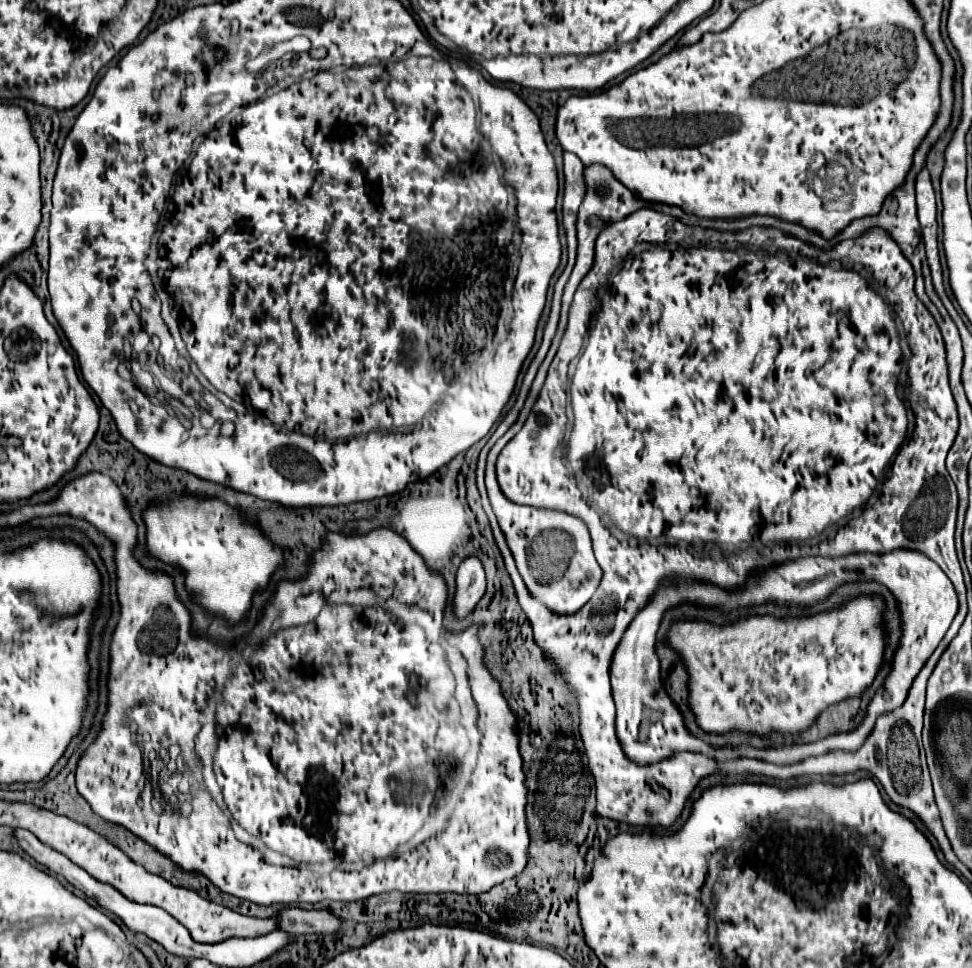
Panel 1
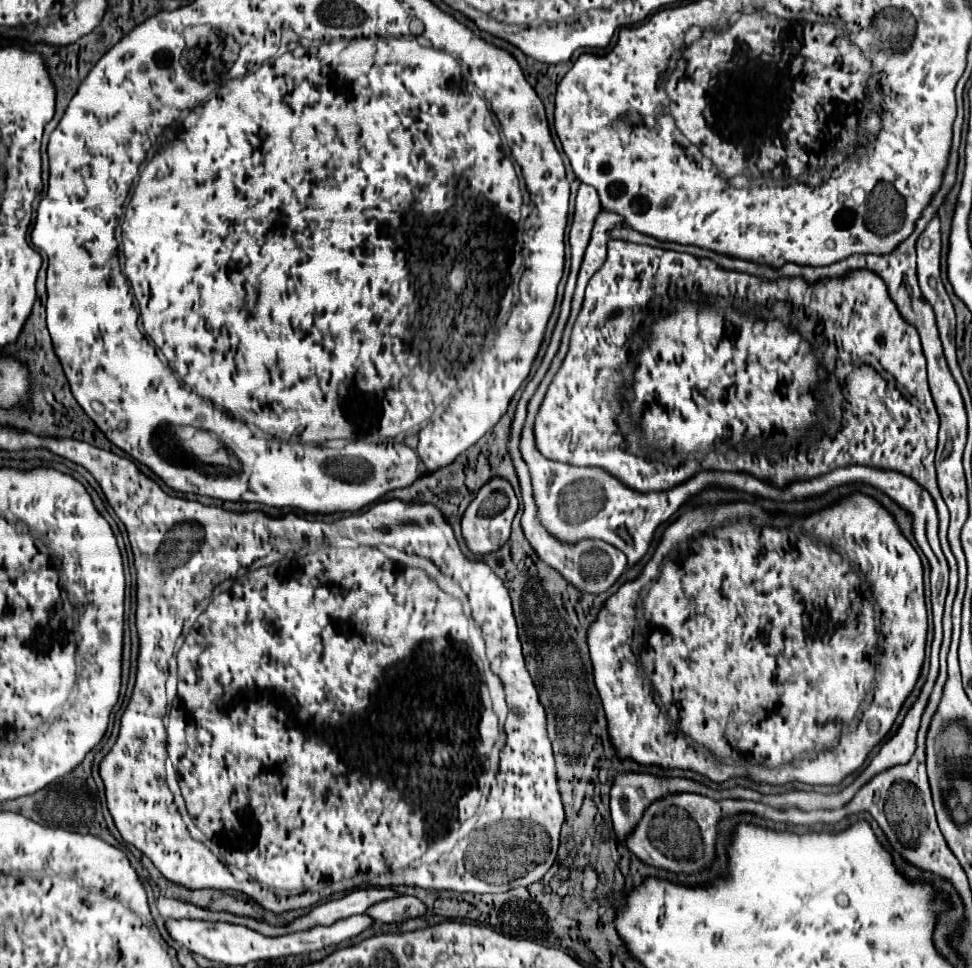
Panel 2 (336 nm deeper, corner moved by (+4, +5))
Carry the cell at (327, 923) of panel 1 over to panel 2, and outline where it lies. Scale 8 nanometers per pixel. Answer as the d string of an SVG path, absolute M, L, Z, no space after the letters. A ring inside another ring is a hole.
M395 896L391 900L373 904L365 914L375 922L391 924L391 922L405 922L409 918L417 918L425 914L425 906L413 896Z

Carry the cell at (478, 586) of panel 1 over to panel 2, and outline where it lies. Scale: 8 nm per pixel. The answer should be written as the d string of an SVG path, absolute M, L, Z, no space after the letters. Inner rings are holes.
M497 478L485 484L461 518L461 532L467 548L477 556L485 556L499 550L511 534L511 522L517 514L517 506L519 506L519 500L513 494L513 488L509 486L509 482Z

